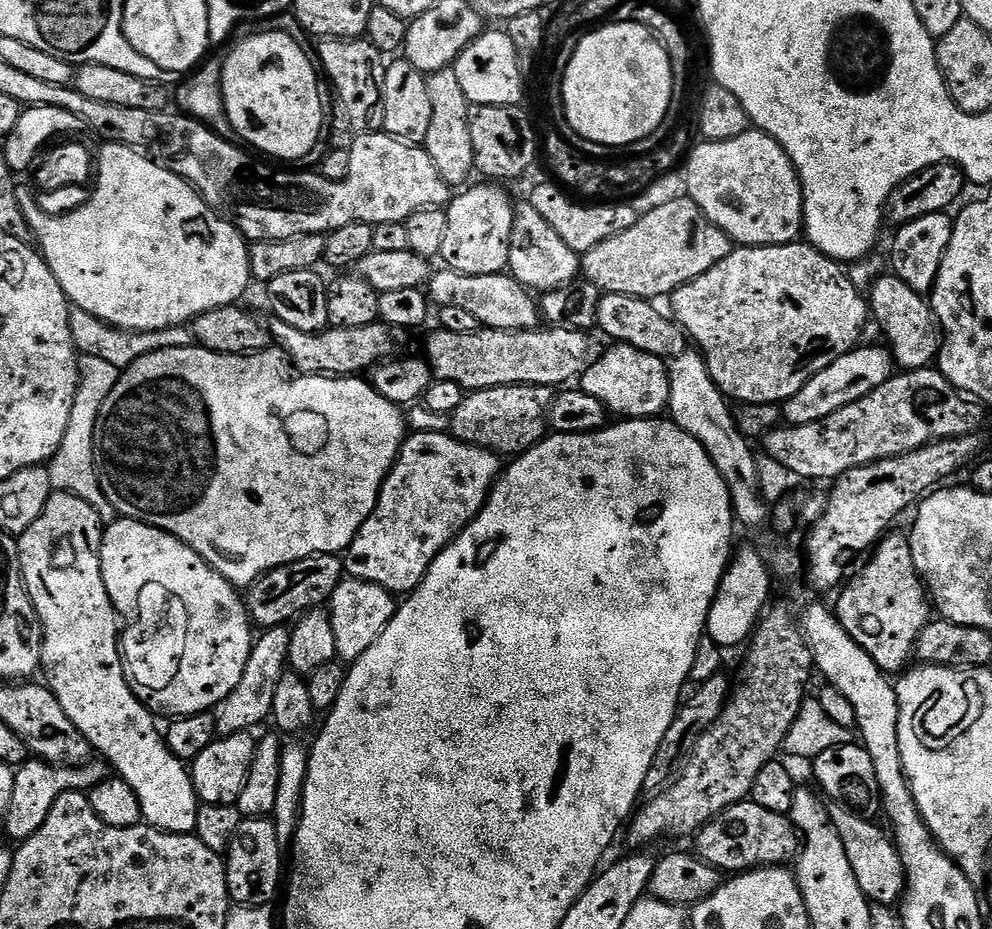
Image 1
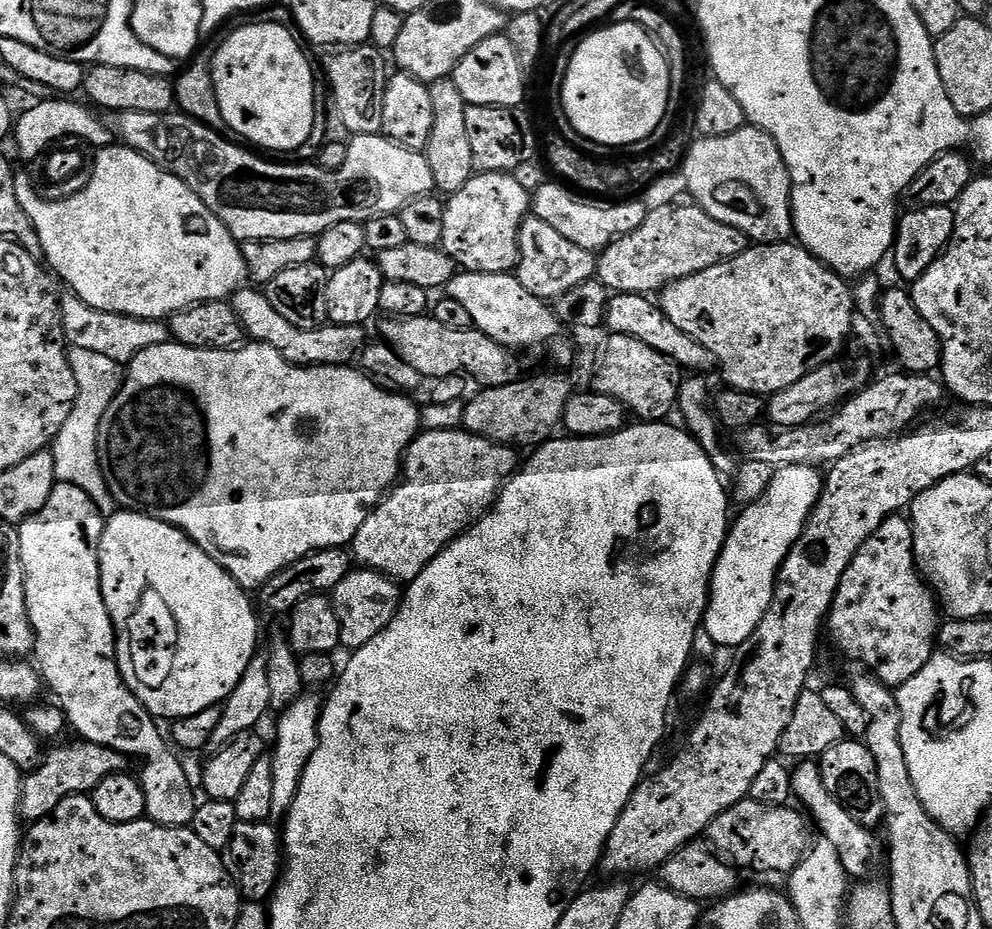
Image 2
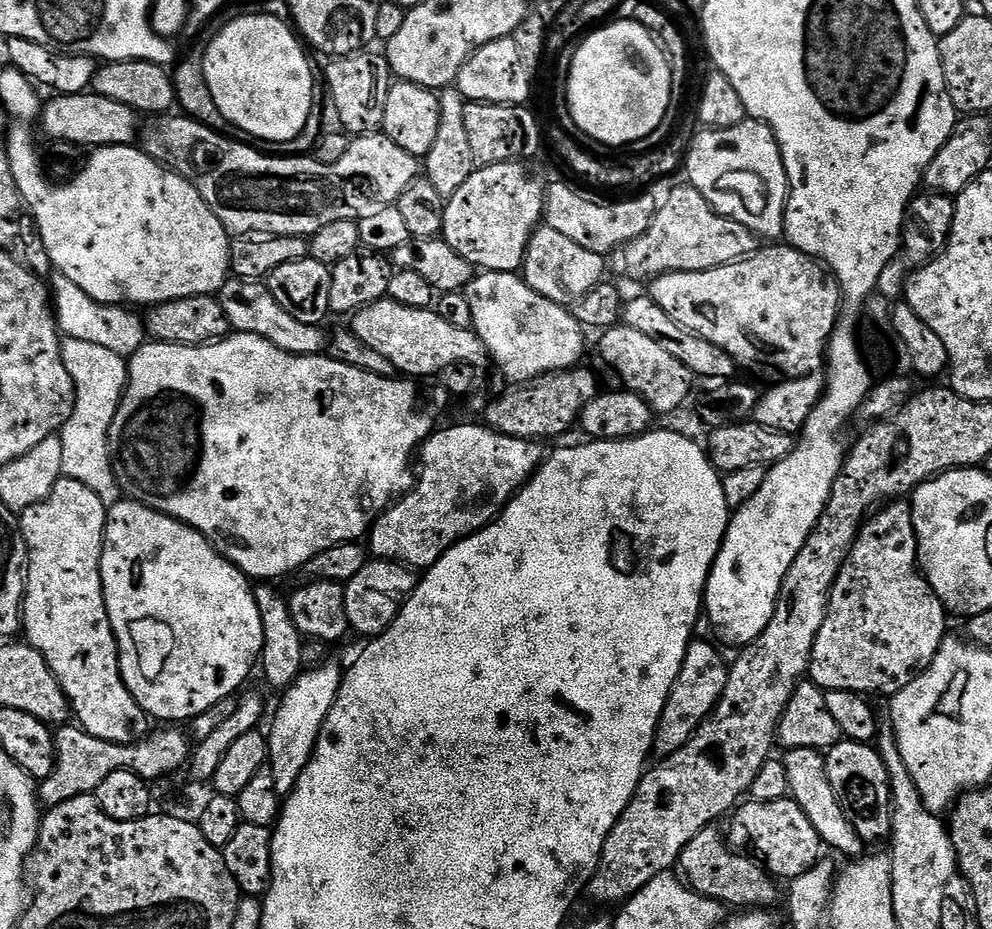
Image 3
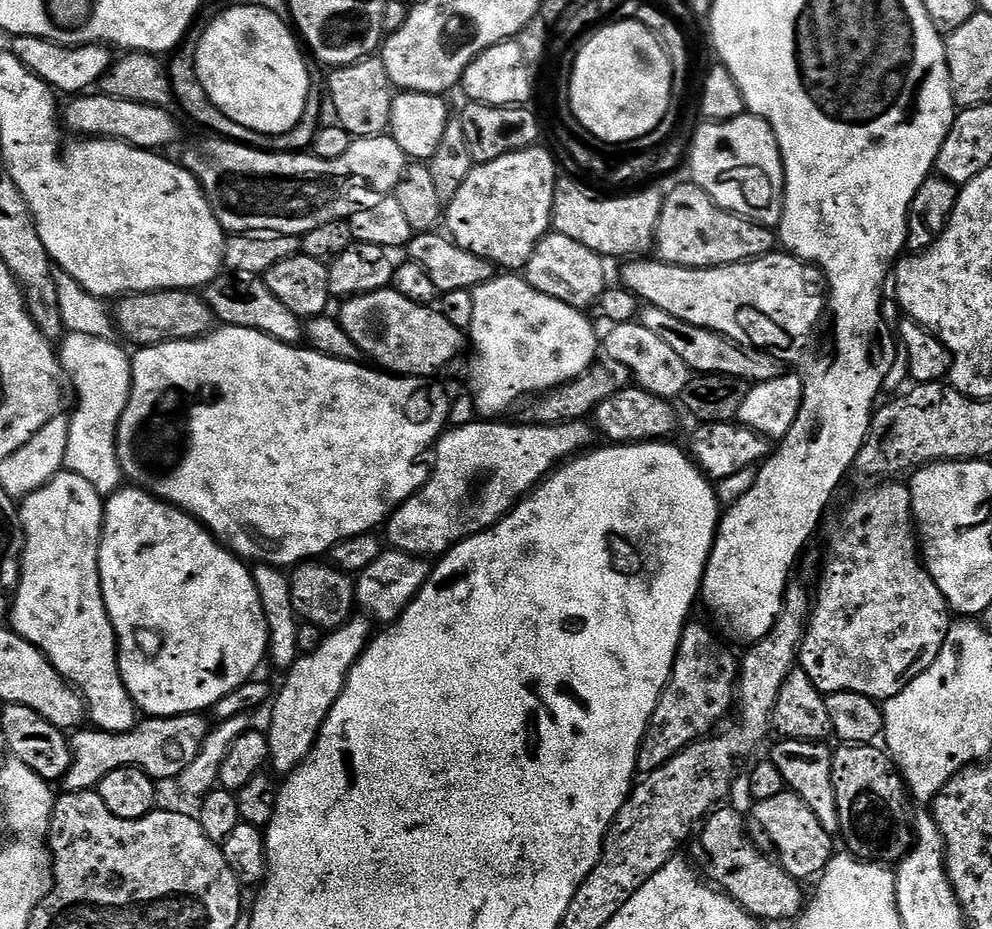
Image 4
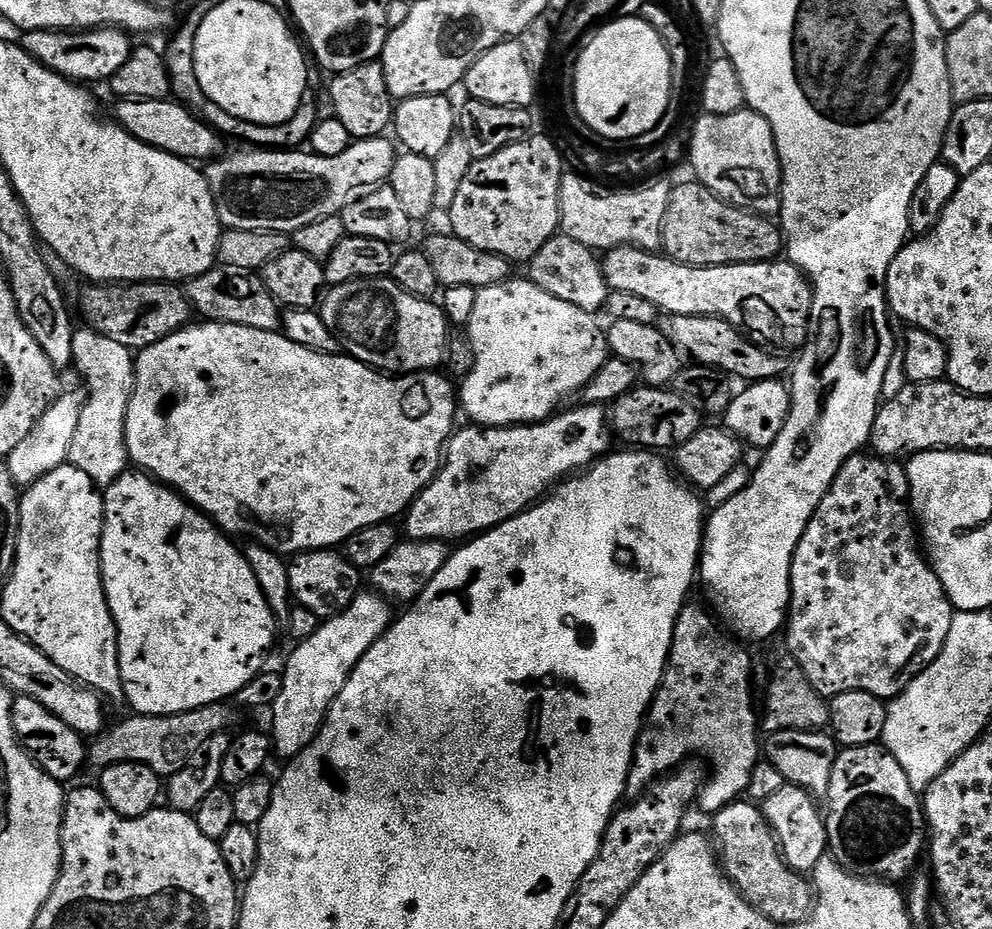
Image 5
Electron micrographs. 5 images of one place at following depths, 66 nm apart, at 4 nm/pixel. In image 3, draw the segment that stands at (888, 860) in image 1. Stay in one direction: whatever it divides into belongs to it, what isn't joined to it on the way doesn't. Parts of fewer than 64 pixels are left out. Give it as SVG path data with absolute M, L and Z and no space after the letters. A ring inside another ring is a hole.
M787 750L783 753L782 759L786 766L786 779L790 782L791 799L796 800L798 806L802 806L806 818L810 818L814 830L818 830L821 841L827 847L829 844L834 851L848 856L844 858L859 858L865 855L866 845L854 830L854 826L850 826L834 794L834 786L830 786L824 758L825 753L818 750Z

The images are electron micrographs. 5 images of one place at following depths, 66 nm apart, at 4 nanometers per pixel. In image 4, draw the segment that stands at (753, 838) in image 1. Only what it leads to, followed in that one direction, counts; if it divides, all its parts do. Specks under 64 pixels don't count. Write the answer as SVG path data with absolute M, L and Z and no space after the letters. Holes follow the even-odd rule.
M787 790L775 798L757 800L751 806L757 826L764 831L769 846L773 848L771 851L775 859L780 867L786 870L786 874L801 882L819 877L828 865L829 858L834 855L834 847L832 848L834 836L833 833L827 832L822 822L818 822L818 818L814 818L814 810L810 810L810 806L806 806L806 802L798 798L798 794Z

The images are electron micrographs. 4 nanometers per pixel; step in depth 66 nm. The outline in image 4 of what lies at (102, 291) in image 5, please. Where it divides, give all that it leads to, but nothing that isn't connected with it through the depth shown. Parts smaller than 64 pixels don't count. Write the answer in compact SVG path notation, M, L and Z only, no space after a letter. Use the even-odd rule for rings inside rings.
M183 288L169 292L134 292L114 304L114 324L129 345L165 344L171 340L199 340L213 331L217 318L199 291Z

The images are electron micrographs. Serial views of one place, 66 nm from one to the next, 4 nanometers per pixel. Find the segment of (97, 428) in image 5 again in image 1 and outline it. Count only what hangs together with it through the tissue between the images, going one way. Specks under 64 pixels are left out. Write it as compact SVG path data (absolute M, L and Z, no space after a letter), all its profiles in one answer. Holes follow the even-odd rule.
M81 355L78 363L80 377L78 390L74 394L74 410L70 410L70 426L66 426L62 446L58 446L46 467L55 491L69 492L82 498L82 502L90 502L101 525L107 526L113 524L118 517L114 506L110 506L110 498L102 494L102 482L98 482L98 470L94 462L94 426L98 426L98 414L102 414L102 406L106 406L106 398L110 398L110 390L114 390L120 380L121 369L110 366L110 362L105 362L102 358L86 355Z

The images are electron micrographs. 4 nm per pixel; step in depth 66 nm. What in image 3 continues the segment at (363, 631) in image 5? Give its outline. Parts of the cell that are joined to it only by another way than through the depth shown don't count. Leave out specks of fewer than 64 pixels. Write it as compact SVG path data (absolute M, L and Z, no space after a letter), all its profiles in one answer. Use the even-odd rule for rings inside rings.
M331 662L302 671L288 688L283 689L280 705L272 716L272 729L267 729L268 762L266 767L274 774L274 790L281 798L287 798L294 790L302 770L312 757L314 746L320 737L322 726L338 698L342 668Z

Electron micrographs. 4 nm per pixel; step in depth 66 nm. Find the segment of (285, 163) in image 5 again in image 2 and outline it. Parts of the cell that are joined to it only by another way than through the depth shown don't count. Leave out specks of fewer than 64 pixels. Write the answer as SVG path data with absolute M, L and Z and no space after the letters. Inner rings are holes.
M179 110L162 114L138 114L137 112L107 113L106 123L112 135L123 147L132 148L162 170L174 174L205 204L230 230L237 240L285 240L299 236L319 237L338 222L359 220L367 222L376 216L400 213L411 200L427 196L435 189L434 174L430 174L430 162L423 151L404 148L383 134L352 136L348 144L348 161L337 172L327 172L316 162L275 164L275 159L265 158L239 143L231 144L221 133L196 120L191 120Z

